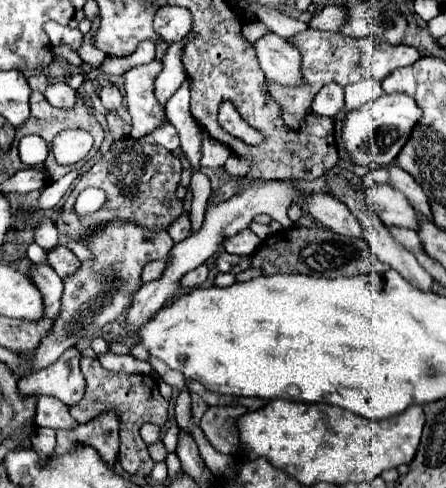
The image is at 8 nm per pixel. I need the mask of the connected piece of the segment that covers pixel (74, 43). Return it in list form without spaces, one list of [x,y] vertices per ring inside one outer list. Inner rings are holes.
[[[48,22],[44,26],[44,30],[48,30],[52,46],[70,46],[74,52],[78,52],[80,46],[82,46],[84,34],[78,28],[70,28],[70,26],[60,26],[56,22]]]

